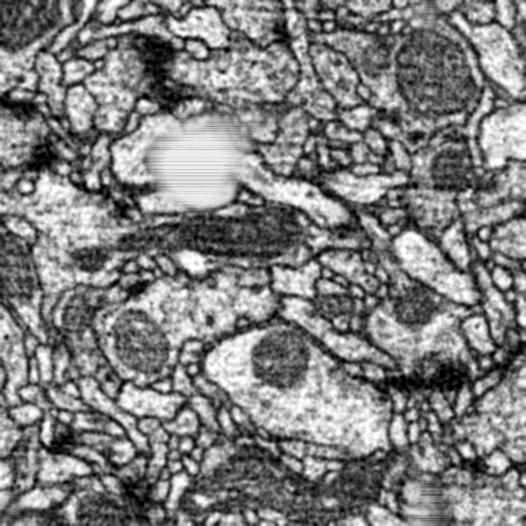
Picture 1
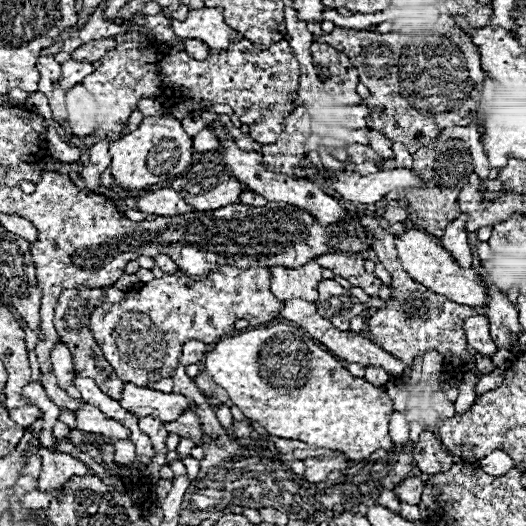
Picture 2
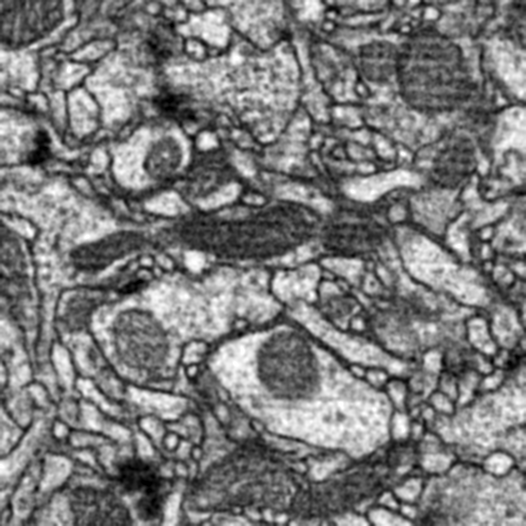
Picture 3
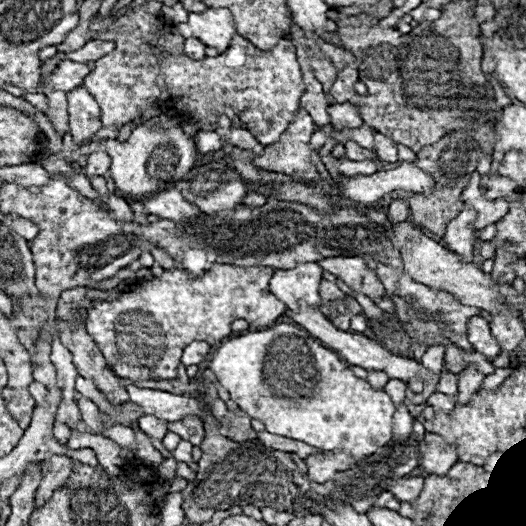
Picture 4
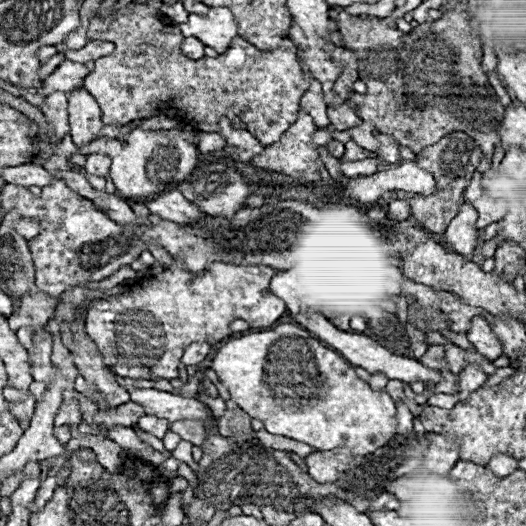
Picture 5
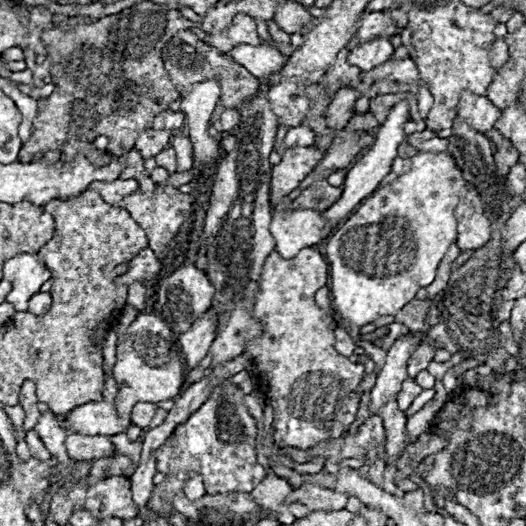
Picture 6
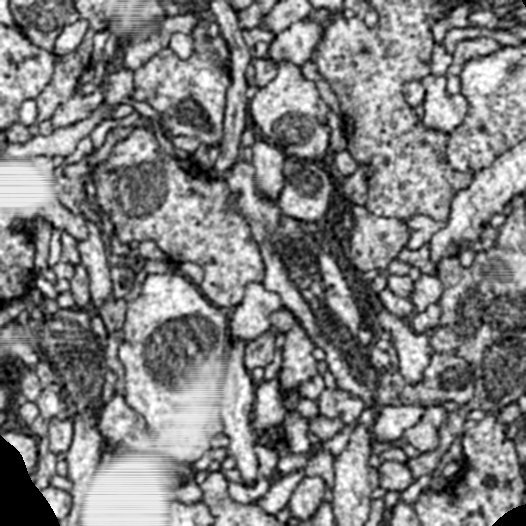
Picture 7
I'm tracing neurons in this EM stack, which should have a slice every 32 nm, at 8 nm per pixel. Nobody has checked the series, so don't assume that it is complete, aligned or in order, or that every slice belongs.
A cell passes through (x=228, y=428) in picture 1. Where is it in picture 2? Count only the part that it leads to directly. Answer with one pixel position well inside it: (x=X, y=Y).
(x=224, y=415)

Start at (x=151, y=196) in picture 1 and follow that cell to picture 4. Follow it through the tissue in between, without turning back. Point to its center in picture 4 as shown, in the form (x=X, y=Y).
(x=171, y=205)

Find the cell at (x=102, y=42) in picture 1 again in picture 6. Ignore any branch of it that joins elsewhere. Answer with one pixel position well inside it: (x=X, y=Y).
(x=28, y=393)

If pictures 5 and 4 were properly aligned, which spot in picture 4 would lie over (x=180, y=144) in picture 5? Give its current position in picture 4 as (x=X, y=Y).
(x=180, y=144)

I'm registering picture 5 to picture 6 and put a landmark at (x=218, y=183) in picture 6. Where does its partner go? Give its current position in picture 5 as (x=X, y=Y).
(x=336, y=207)

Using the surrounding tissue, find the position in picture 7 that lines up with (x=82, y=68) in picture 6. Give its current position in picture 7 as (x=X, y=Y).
(x=525, y=306)

